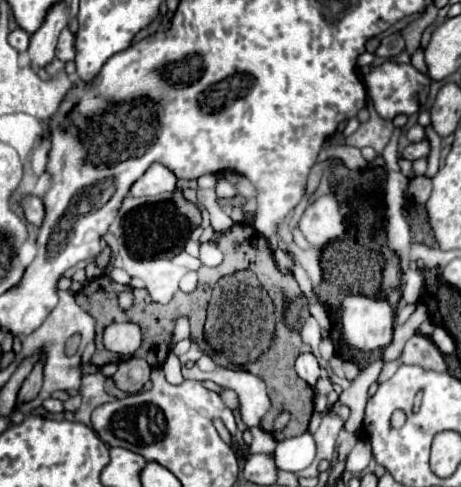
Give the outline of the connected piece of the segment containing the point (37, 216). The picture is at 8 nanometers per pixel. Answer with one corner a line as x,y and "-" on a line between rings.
26,196
24,200
22,200
22,206
24,206
24,216
26,216
26,220
30,222
30,224
34,224
34,226
40,226
42,222
44,222
44,202
42,202
42,198
38,198
38,196

